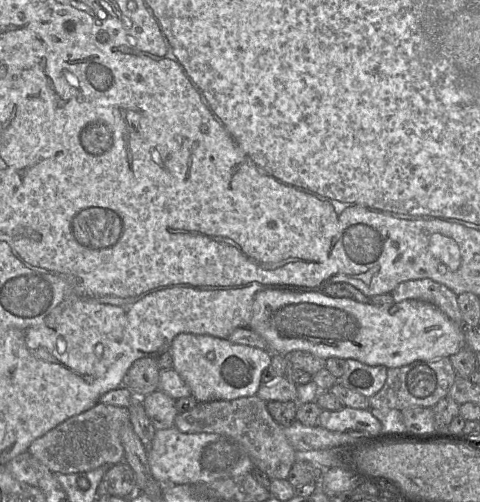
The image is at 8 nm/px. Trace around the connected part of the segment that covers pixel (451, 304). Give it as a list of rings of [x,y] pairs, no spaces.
[[[429,278],[401,282],[391,292],[395,303],[404,300],[419,300],[433,304],[451,321],[463,327],[457,294],[445,285]]]

